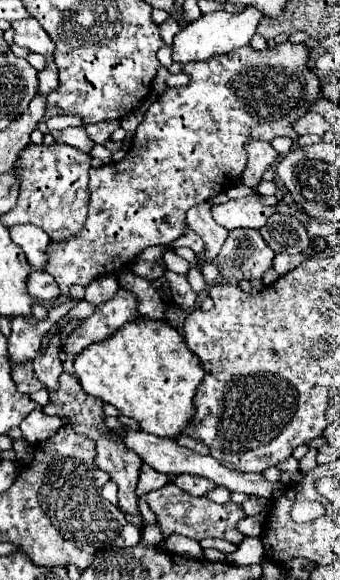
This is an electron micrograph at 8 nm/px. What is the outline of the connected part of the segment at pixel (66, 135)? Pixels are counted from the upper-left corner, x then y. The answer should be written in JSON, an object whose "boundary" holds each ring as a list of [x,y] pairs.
{"boundary":[[[72,129],[72,131],[52,131],[54,139],[58,143],[66,143],[72,145],[84,153],[88,153],[94,147],[94,141],[90,141],[90,137],[84,137],[84,129]]]}

